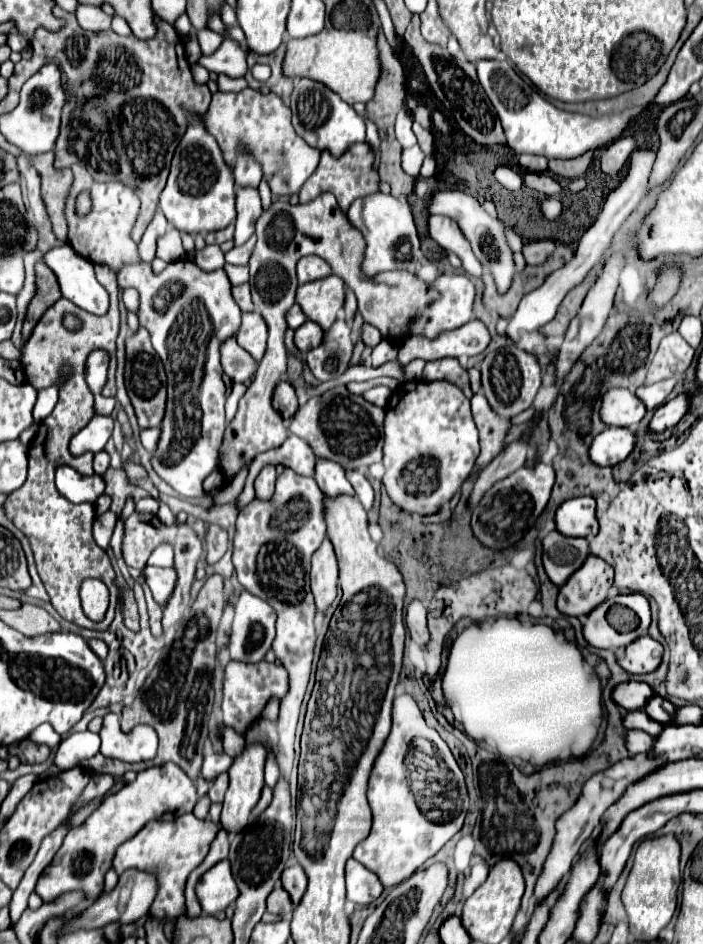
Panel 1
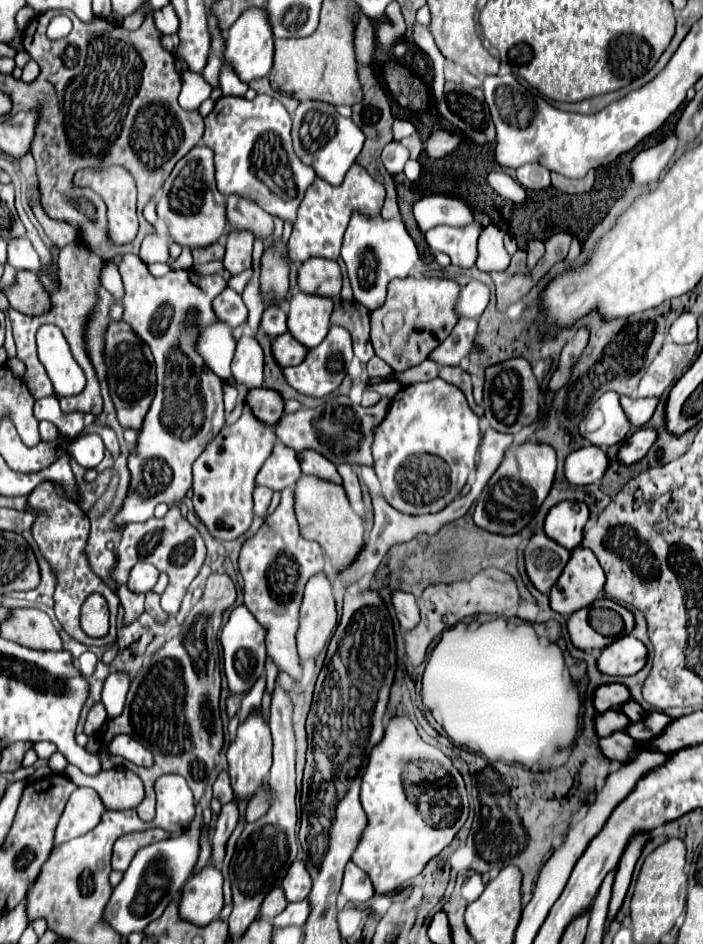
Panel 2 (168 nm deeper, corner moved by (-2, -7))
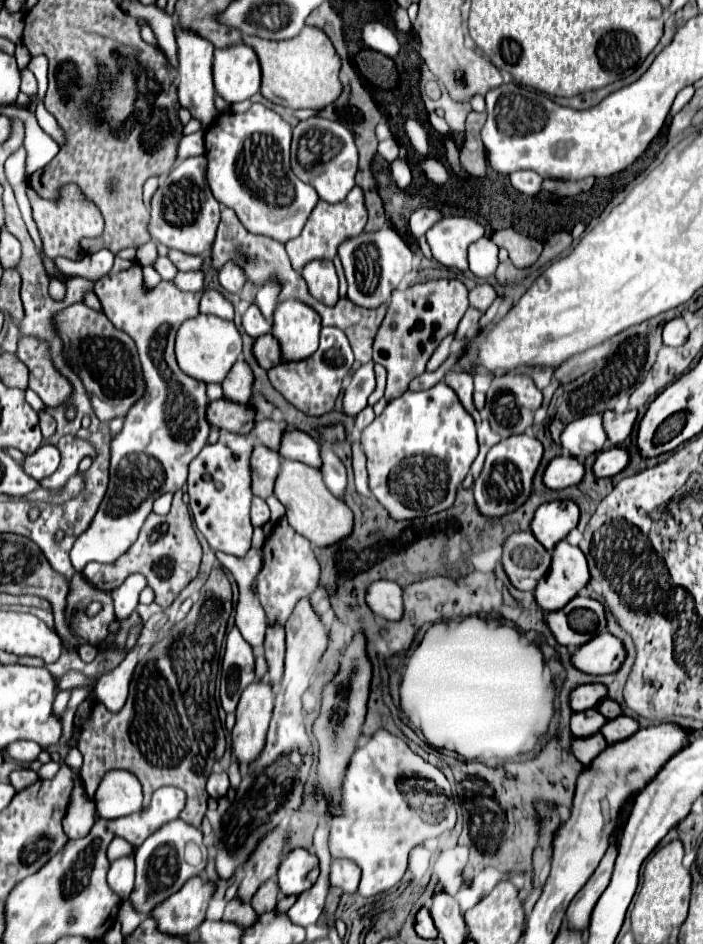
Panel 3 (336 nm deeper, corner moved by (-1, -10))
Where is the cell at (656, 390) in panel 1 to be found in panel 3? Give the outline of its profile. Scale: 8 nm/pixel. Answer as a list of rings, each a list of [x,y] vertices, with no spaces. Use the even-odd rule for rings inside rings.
[[[604,411],[602,415],[602,427],[606,431],[606,437],[612,445],[622,443],[634,429],[634,421],[636,421],[638,411],[626,411],[622,415],[616,415],[614,411]]]

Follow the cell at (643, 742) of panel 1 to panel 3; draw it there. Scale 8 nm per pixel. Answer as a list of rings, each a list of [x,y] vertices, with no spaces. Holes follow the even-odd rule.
[[[594,733],[590,737],[574,737],[572,743],[570,743],[570,751],[572,755],[586,767],[592,763],[592,759],[606,749],[606,741],[600,733]]]

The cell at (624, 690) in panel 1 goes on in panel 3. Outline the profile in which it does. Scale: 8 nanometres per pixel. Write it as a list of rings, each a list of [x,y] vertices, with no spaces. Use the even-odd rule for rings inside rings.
[[[590,683],[590,685],[576,687],[570,693],[568,703],[572,711],[586,711],[596,707],[602,701],[602,697],[606,697],[606,687],[602,687],[600,683]]]

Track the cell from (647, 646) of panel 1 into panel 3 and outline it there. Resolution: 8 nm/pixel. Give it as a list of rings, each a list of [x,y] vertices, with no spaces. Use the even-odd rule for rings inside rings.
[[[600,631],[590,641],[572,651],[570,659],[578,671],[590,675],[606,675],[614,673],[626,657],[624,645],[620,639],[610,635],[608,631]]]

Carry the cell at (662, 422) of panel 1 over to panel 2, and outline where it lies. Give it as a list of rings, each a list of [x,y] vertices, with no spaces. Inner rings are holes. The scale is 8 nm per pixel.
[[[639,428],[639,430],[635,430],[625,440],[625,444],[621,446],[619,456],[617,456],[619,462],[621,464],[635,464],[635,462],[639,462],[649,452],[649,448],[653,446],[655,440],[657,440],[657,430],[655,428]]]

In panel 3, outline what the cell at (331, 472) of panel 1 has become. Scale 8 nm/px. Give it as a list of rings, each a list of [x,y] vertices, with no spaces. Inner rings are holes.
[[[292,429],[282,435],[282,443],[278,453],[286,459],[294,459],[300,463],[306,463],[310,467],[320,467],[320,455],[318,455],[318,443],[304,431]]]

